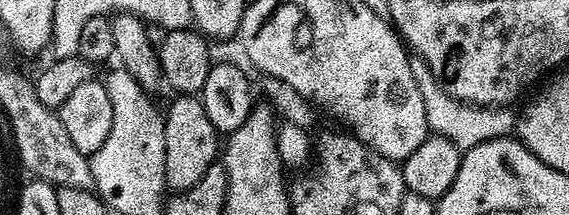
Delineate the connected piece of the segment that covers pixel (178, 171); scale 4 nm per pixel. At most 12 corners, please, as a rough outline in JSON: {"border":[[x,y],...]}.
{"border":[[200,96],[165,109],[170,190],[190,189],[219,157]]}

